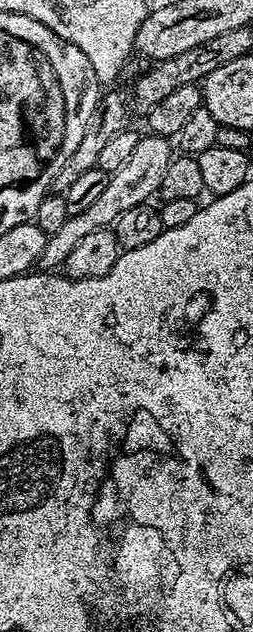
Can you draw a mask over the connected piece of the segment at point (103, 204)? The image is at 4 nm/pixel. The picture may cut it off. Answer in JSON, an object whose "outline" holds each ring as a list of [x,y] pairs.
{"outline":[[[152,134],[142,135],[137,141],[135,151],[131,153],[131,158],[127,158],[127,162],[123,162],[123,166],[119,166],[110,175],[107,190],[101,191],[99,199],[91,202],[87,210],[74,216],[69,215],[67,222],[63,222],[63,226],[59,226],[59,230],[55,230],[55,234],[46,239],[45,249],[39,261],[40,267],[45,270],[60,269],[65,263],[67,254],[71,254],[71,250],[75,250],[75,246],[79,246],[79,242],[83,242],[87,234],[110,227],[117,221],[119,214],[131,210],[131,206],[146,203],[150,199],[149,195],[152,192],[154,195],[160,189],[163,182],[163,170],[167,170],[169,161],[174,155],[174,149],[166,137]]]}

